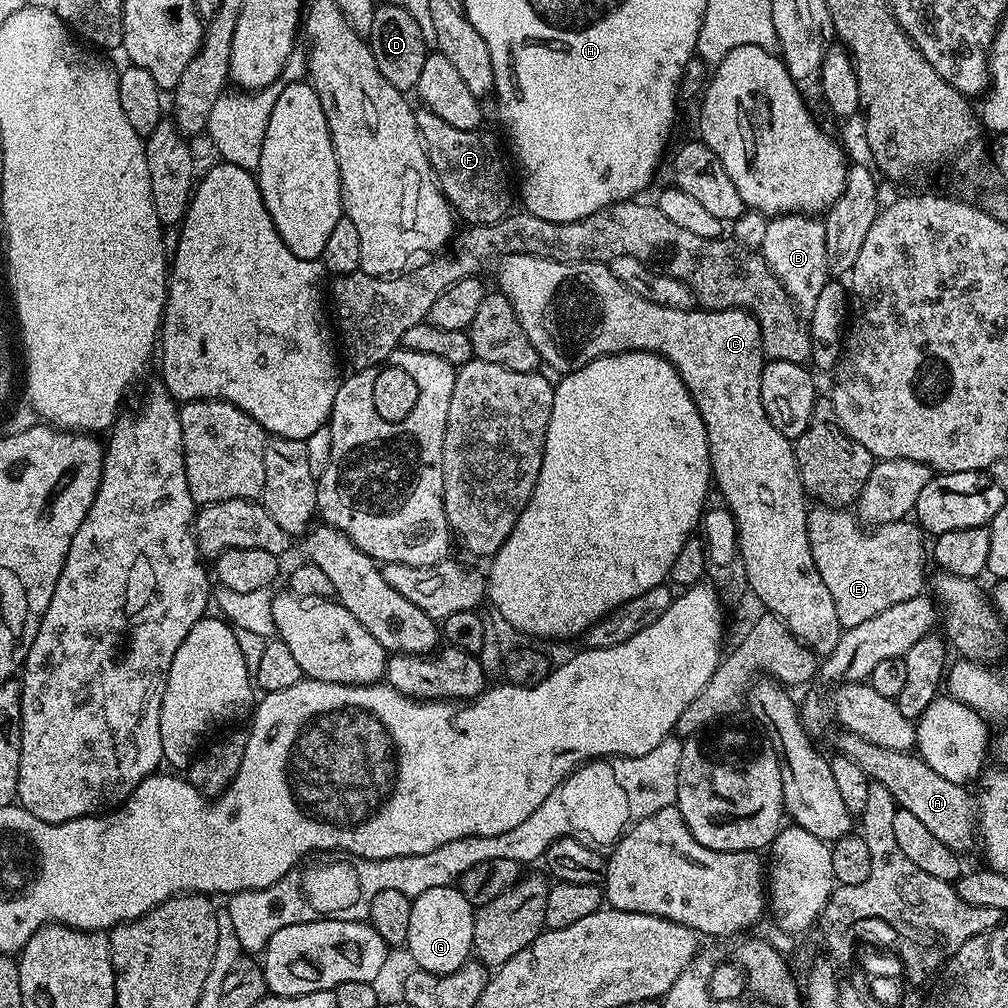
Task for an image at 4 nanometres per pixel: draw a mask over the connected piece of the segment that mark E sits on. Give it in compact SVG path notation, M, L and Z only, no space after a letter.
M828 506L817 507L814 516L806 527L809 546L817 572L826 590L830 590L830 598L834 598L834 610L838 610L841 629L858 626L867 619L882 615L890 606L921 595L920 568L916 565L920 552L908 548L894 526L885 530L885 541L880 536L871 540L856 529L854 521L840 520L841 513Z

